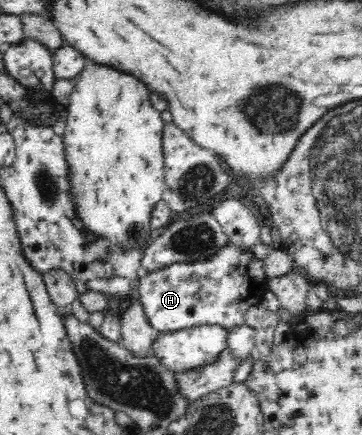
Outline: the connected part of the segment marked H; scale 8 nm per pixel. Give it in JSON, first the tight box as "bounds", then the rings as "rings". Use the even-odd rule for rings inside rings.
{"bounds":[139,241,268,332],"rings":[[[229,241],[203,261],[174,263],[166,269],[149,272],[139,279],[139,301],[145,308],[147,319],[158,332],[190,328],[198,325],[220,325],[230,330],[245,325],[245,315],[251,307],[260,305],[261,297],[267,293],[268,280],[263,259],[255,256],[251,246],[241,246]]]}

